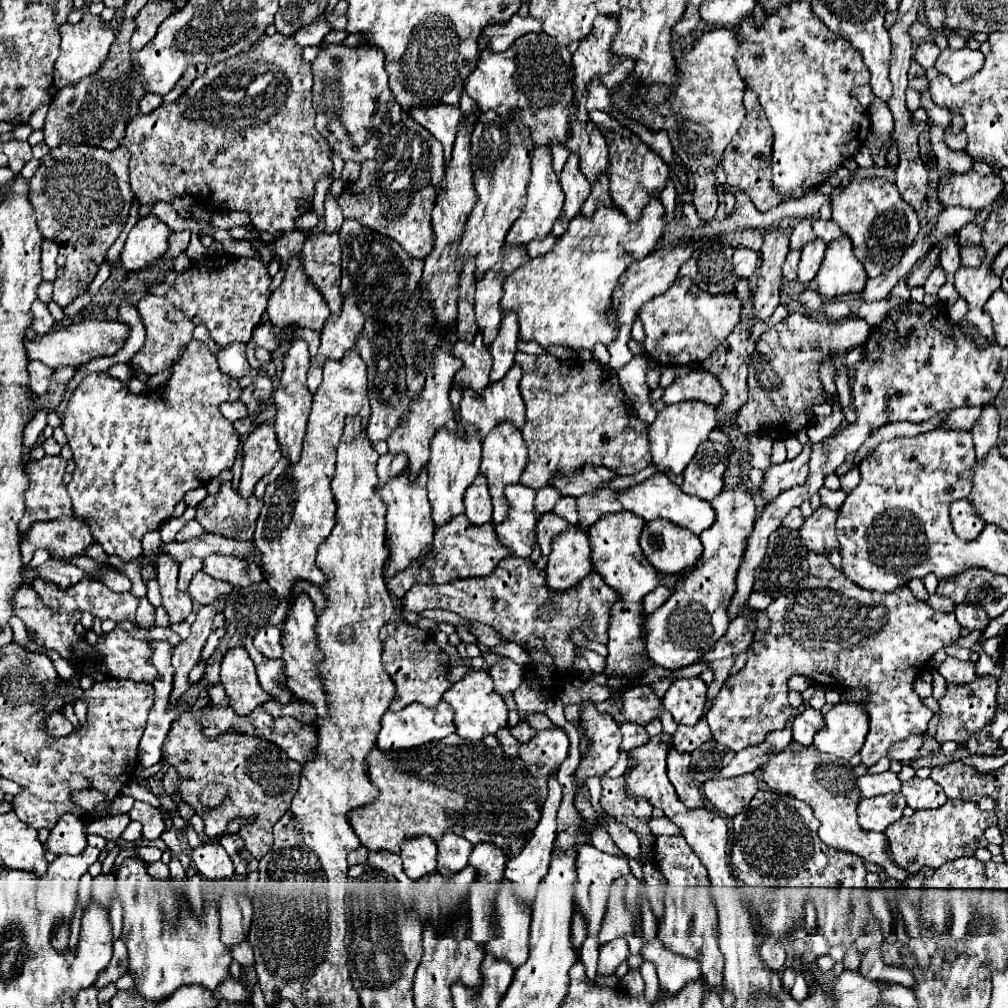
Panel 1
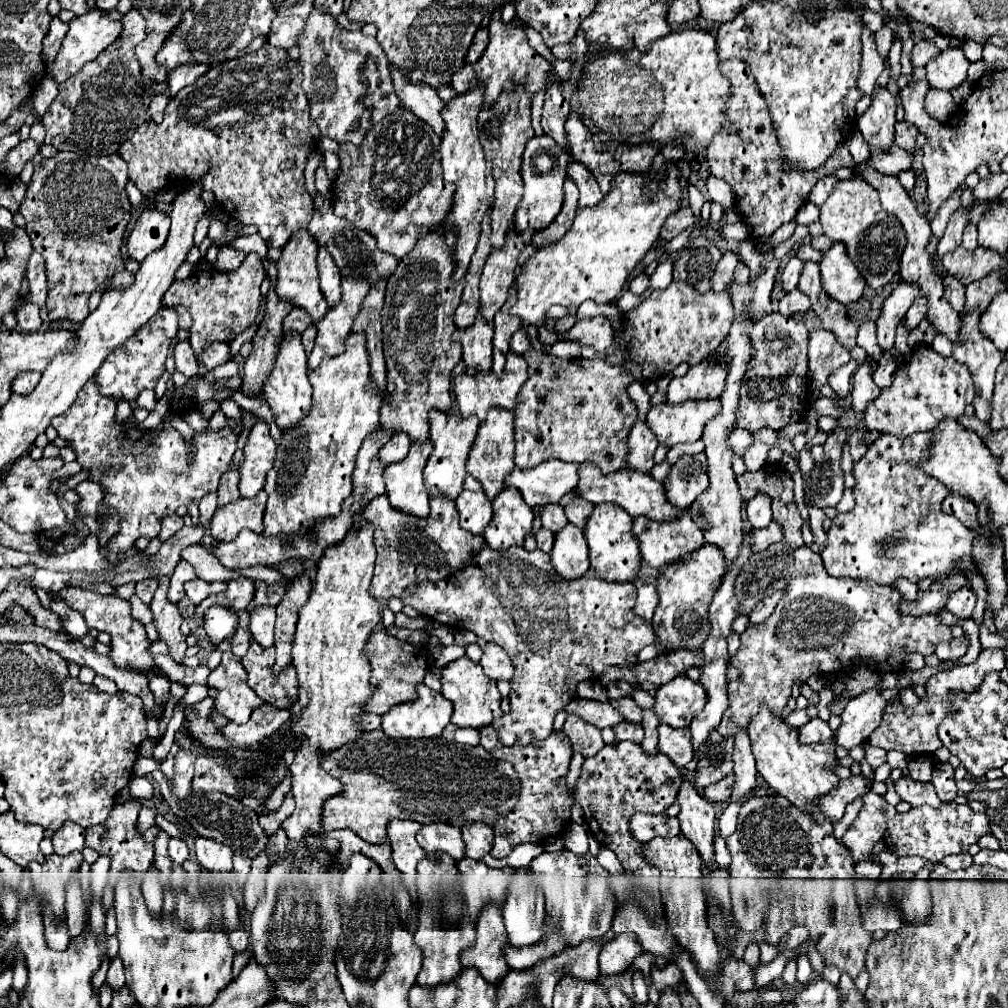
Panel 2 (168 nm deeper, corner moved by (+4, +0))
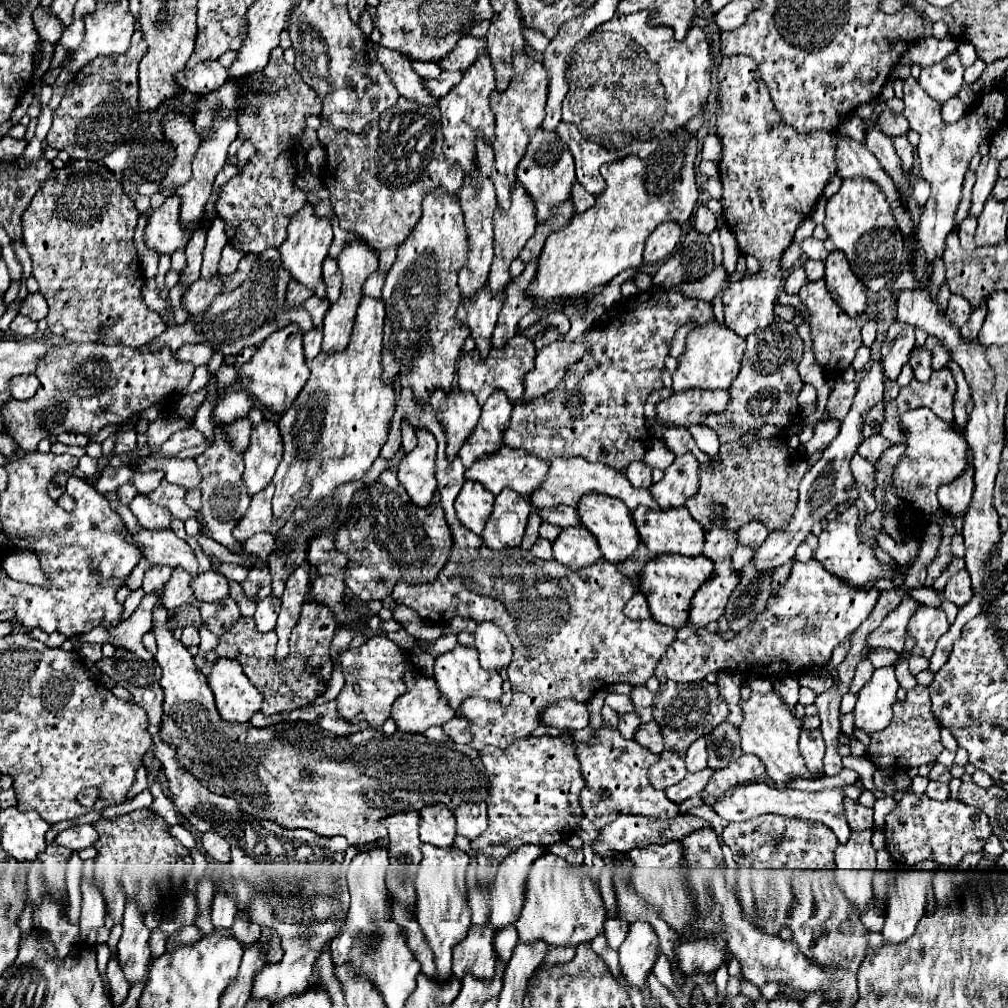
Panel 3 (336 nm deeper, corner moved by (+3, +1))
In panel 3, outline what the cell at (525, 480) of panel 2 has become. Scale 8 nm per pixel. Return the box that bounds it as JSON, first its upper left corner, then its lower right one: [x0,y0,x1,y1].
[466,445,548,497]

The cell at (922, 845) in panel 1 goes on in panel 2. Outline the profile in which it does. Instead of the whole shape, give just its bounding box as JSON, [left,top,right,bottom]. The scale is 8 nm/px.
[883,802,989,864]

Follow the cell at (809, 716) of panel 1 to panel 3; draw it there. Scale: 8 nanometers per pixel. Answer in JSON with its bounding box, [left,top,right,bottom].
[800,729,826,777]

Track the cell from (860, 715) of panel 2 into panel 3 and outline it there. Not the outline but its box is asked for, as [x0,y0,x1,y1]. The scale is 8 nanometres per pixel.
[854,667,898,733]

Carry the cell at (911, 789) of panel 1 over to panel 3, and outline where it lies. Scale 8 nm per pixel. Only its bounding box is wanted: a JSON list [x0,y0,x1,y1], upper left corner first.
[926,781,950,801]

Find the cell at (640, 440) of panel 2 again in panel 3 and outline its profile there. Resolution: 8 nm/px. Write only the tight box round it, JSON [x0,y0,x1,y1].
[626,461,652,487]

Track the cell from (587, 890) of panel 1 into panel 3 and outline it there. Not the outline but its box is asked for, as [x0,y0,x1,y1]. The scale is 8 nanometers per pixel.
[512,853,606,947]

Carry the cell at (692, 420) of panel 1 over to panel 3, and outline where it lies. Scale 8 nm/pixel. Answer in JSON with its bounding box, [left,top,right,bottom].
[656,389,728,427]

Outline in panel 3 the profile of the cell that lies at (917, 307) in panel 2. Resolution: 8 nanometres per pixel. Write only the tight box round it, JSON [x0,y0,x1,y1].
[880,321,914,381]

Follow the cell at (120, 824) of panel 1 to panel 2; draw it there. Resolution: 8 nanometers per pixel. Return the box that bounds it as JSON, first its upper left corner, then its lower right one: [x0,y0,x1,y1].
[87,800,153,872]

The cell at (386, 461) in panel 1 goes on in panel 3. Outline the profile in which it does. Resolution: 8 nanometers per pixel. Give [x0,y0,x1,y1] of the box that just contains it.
[402,421,416,453]

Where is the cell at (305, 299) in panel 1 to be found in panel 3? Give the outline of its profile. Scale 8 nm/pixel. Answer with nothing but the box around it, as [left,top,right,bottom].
[280,203,332,291]

